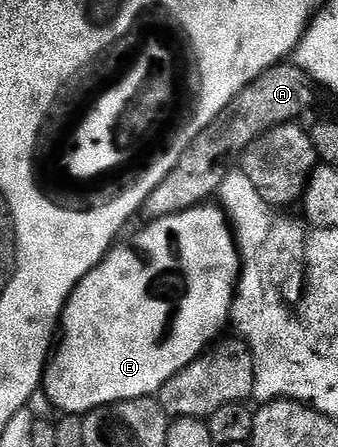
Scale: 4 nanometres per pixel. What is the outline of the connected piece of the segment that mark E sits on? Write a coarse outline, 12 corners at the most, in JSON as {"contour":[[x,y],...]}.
{"contour":[[215,203],[77,283],[41,382],[63,415],[150,397],[228,328]]}

